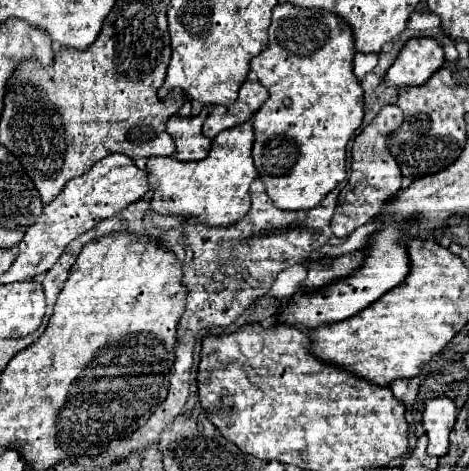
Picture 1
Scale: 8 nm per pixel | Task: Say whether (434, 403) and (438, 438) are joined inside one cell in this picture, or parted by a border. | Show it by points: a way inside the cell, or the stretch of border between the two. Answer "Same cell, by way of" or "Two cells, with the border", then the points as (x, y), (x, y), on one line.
Same cell, by way of (440, 429)

